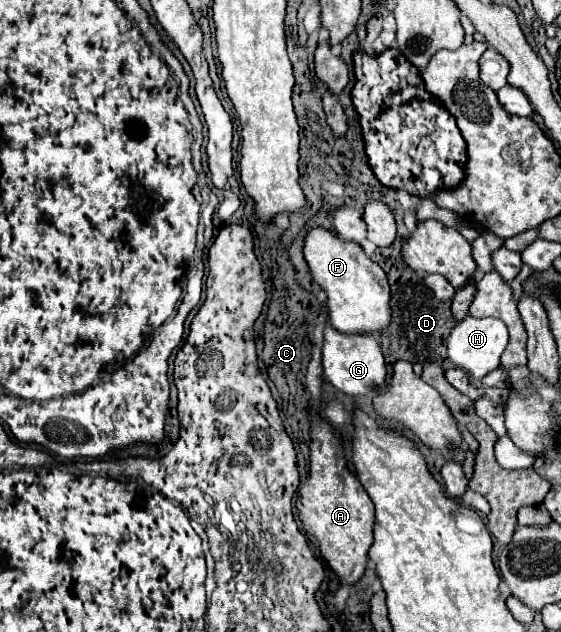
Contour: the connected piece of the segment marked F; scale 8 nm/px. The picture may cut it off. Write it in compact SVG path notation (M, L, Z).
M323 228L309 230L305 238L305 260L313 280L327 292L331 326L343 334L377 334L391 324L391 294L387 274L363 252L361 246L337 238Z

